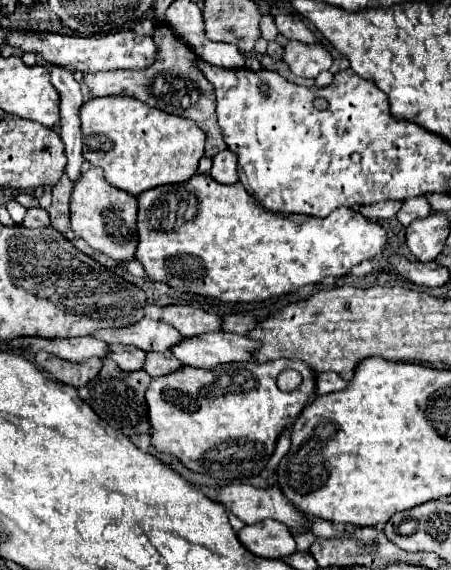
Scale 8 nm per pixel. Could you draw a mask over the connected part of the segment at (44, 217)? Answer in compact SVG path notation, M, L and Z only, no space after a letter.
M32 207L32 209L26 211L26 217L24 217L22 225L28 227L28 229L42 229L42 227L50 225L50 217L48 217L48 213L44 209Z

